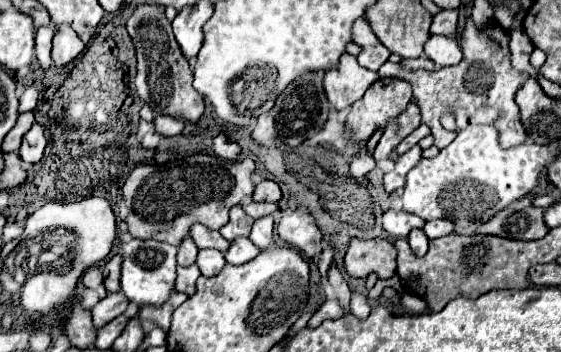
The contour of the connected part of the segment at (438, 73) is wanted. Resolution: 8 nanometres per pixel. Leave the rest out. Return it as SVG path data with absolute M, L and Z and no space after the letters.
M467 18L465 30L461 32L459 46L463 50L463 60L449 68L439 68L435 72L425 70L405 70L401 64L385 62L379 68L379 76L407 80L413 86L413 102L421 110L421 122L431 128L435 146L443 150L457 132L447 132L439 124L439 116L449 110L457 118L457 130L463 130L467 124L489 124L499 132L499 142L503 148L519 146L527 140L527 134L519 122L519 108L515 106L515 90L519 82L527 80L525 72L519 72L511 64L509 34L495 22L487 22L485 28L477 28L471 18Z

